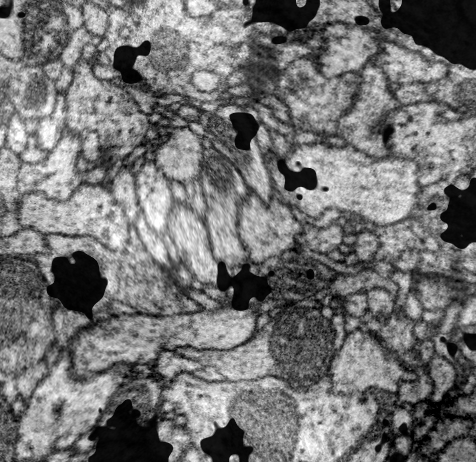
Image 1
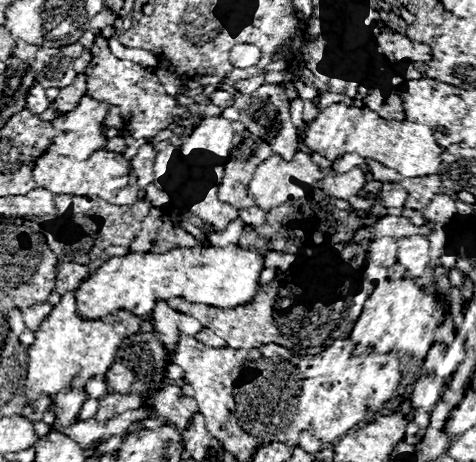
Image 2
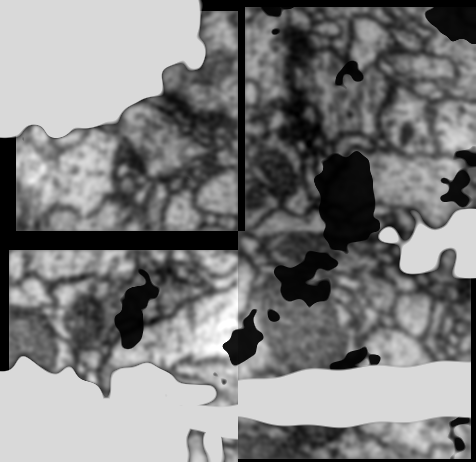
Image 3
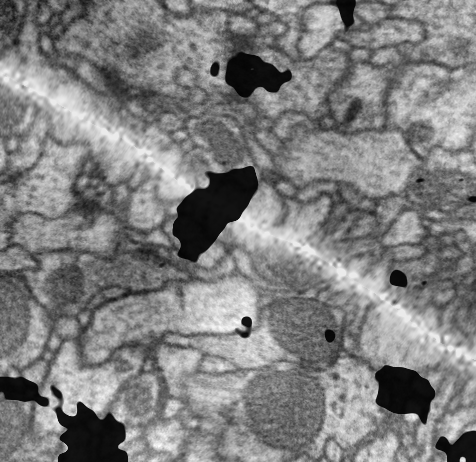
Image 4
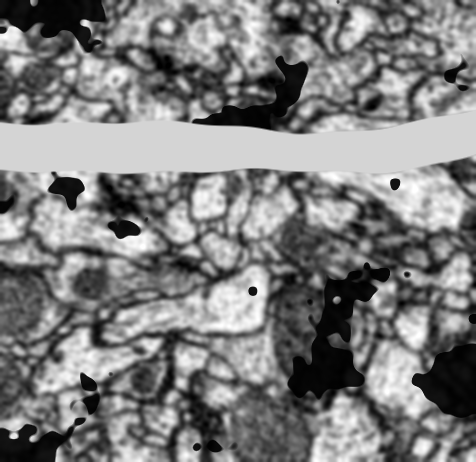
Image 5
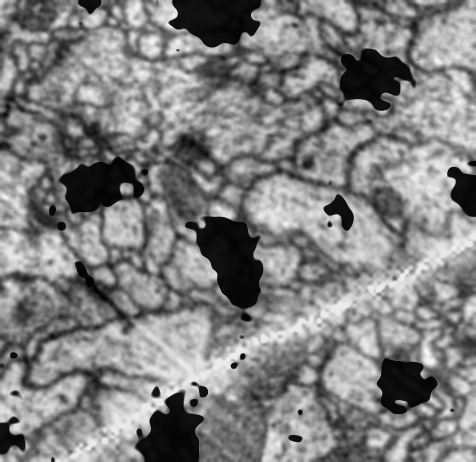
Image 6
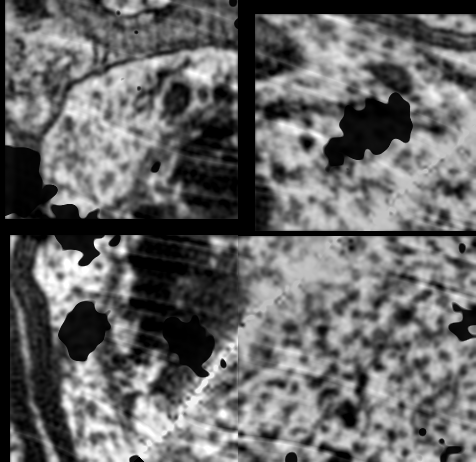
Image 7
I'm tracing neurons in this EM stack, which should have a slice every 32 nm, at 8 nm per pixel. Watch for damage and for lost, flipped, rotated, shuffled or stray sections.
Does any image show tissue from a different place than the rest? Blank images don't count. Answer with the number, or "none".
7

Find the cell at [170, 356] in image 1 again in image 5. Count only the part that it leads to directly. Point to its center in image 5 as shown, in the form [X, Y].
[189, 360]

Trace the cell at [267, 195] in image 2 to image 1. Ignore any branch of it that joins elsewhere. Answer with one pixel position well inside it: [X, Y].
[264, 233]

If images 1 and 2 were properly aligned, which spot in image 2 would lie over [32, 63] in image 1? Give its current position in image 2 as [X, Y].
[50, 46]

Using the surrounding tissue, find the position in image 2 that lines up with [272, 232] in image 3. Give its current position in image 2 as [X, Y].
[277, 202]

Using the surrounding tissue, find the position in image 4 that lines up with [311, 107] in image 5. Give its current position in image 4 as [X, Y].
[289, 127]

